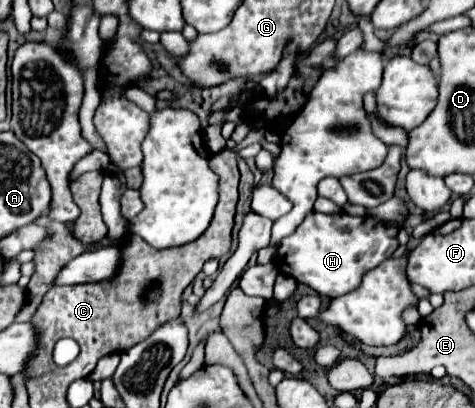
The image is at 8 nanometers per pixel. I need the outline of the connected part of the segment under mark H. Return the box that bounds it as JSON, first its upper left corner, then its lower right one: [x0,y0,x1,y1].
[275,212,399,296]

